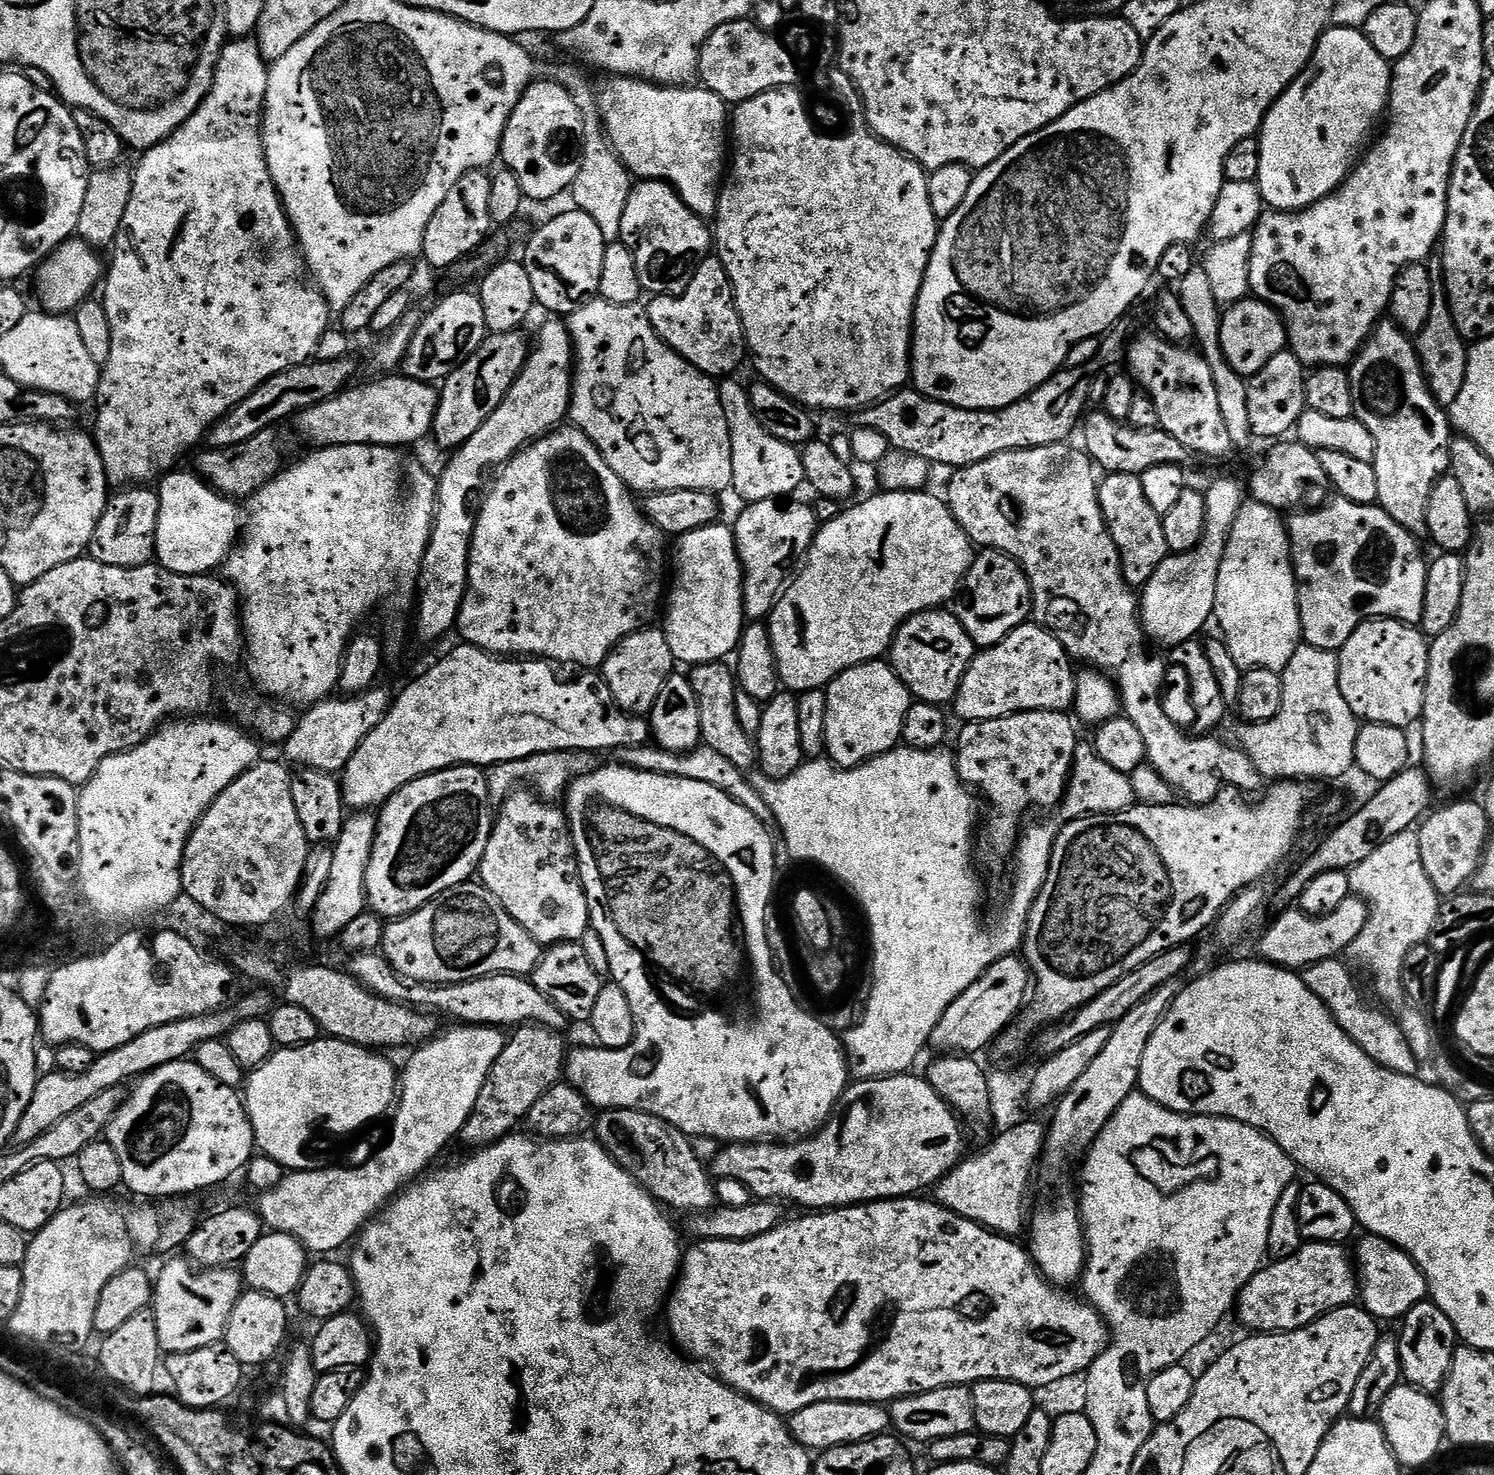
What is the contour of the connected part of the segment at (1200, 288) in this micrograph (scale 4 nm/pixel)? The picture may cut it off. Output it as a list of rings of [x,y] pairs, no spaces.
[[[1197,266],[1186,274],[1186,278],[1178,281],[1178,291],[1182,310],[1186,310],[1190,318],[1192,335],[1198,345],[1198,351],[1204,361],[1212,367],[1214,374],[1214,390],[1218,390],[1218,407],[1222,410],[1222,422],[1226,422],[1226,430],[1230,430],[1233,449],[1244,448],[1254,440],[1250,432],[1250,414],[1246,411],[1246,390],[1248,389],[1245,377],[1239,376],[1224,360],[1220,346],[1220,317],[1222,306],[1214,298],[1214,290],[1206,279],[1206,270],[1203,266]]]

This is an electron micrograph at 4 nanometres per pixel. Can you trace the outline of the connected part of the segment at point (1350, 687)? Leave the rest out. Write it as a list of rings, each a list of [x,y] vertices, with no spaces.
[[[1373,618],[1359,624],[1339,649],[1342,698],[1361,721],[1407,729],[1424,715],[1430,644],[1419,627]]]

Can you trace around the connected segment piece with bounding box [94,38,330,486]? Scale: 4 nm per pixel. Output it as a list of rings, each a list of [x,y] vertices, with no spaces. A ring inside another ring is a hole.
[[[236,38],[228,43],[232,44],[225,43],[221,47],[212,88],[198,106],[198,110],[194,110],[194,114],[190,114],[190,118],[186,118],[186,122],[178,126],[178,130],[171,132],[162,143],[147,149],[141,155],[144,157],[137,162],[136,168],[134,167],[130,206],[126,206],[126,214],[122,214],[122,226],[111,249],[112,264],[110,260],[106,268],[106,279],[102,284],[102,303],[106,318],[110,322],[112,341],[110,358],[106,358],[100,369],[100,381],[94,401],[94,439],[108,475],[108,483],[112,486],[144,486],[152,482],[148,480],[155,481],[161,473],[175,465],[172,463],[187,448],[194,447],[199,440],[201,443],[212,425],[218,423],[231,408],[238,406],[238,402],[242,402],[254,389],[262,386],[262,382],[274,378],[274,374],[285,372],[287,368],[309,363],[315,357],[318,338],[322,338],[322,334],[326,334],[330,326],[328,301],[320,293],[320,289],[306,279],[306,265],[296,239],[296,231],[288,220],[288,211],[276,192],[264,157],[262,117],[269,65],[260,55],[260,46],[255,39]]]

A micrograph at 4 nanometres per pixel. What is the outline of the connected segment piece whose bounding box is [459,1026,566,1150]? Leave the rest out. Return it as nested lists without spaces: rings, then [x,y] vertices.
[[[520,1026],[507,1037],[502,1054],[498,1054],[482,1086],[482,1094],[478,1094],[478,1102],[474,1102],[474,1110],[459,1134],[459,1139],[465,1140],[469,1149],[487,1148],[504,1136],[513,1135],[519,1129],[516,1127],[527,1121],[534,1102],[538,1102],[546,1090],[561,1083],[565,1075],[566,1047],[560,1036],[563,1035],[551,1028]]]

